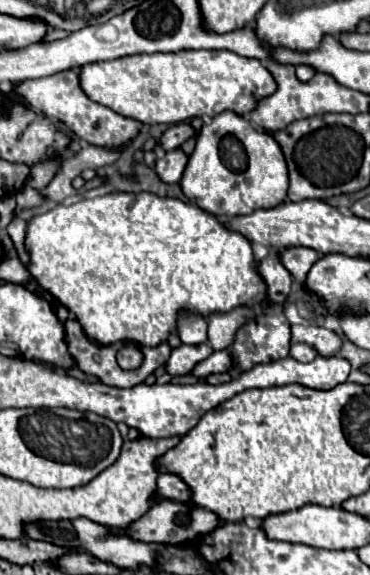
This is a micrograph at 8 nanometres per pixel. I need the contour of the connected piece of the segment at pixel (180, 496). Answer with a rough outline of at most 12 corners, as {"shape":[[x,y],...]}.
{"shape":[[159,474],[155,500],[187,502],[187,484],[173,474]]}

